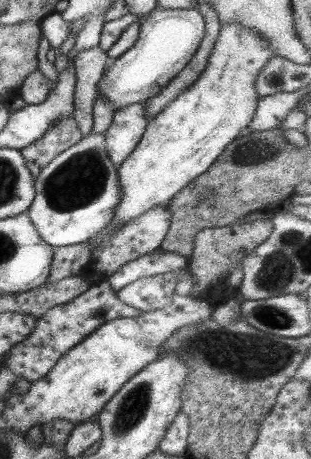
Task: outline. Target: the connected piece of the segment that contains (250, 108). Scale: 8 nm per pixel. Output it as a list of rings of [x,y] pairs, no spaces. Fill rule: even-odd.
[[[236,22],[222,24],[217,38],[207,57],[207,64],[200,72],[197,80],[186,87],[180,95],[164,106],[159,114],[147,121],[146,129],[132,153],[116,166],[118,183],[121,189],[121,200],[114,212],[111,222],[99,231],[92,239],[86,241],[89,251],[101,244],[107,235],[123,223],[138,217],[153,205],[168,203],[169,199],[200,175],[222,153],[222,150],[239,136],[239,133],[252,121],[256,109],[256,89],[254,84],[259,71],[274,57],[268,42],[255,31],[249,30]]]

